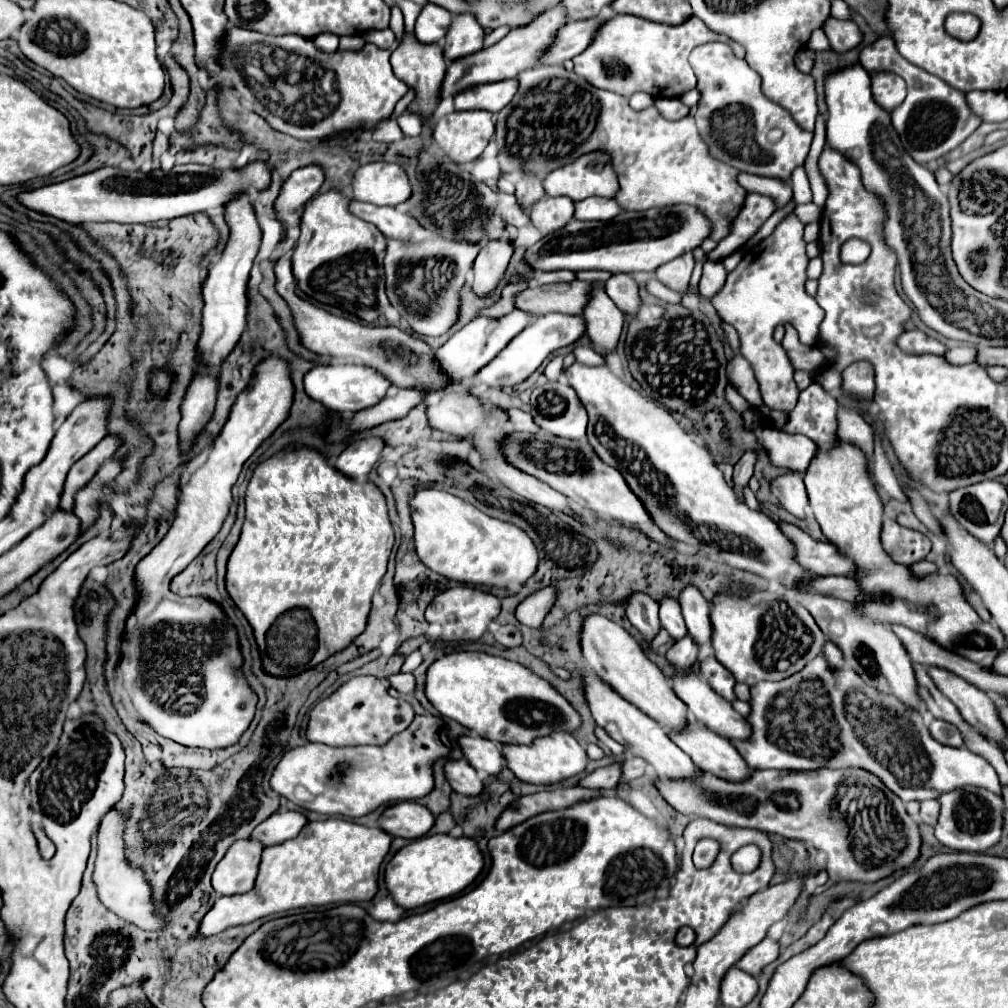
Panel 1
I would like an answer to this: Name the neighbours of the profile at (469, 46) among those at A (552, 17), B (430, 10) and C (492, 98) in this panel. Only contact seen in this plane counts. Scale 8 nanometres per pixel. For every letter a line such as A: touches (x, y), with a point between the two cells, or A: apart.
A: touches (464, 56)
B: touches (448, 29)
C: apart

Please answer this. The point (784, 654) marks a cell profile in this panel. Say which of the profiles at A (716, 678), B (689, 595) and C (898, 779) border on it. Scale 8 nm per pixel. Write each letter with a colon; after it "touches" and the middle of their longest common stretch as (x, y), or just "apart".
A: touches (725, 667)
B: touches (710, 621)
C: touches (786, 676)

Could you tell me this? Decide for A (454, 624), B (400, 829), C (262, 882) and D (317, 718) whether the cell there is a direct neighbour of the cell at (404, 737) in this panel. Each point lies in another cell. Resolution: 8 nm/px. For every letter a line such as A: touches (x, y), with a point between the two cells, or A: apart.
A: apart
B: touches (401, 801)
C: touches (341, 817)
D: touches (362, 744)

